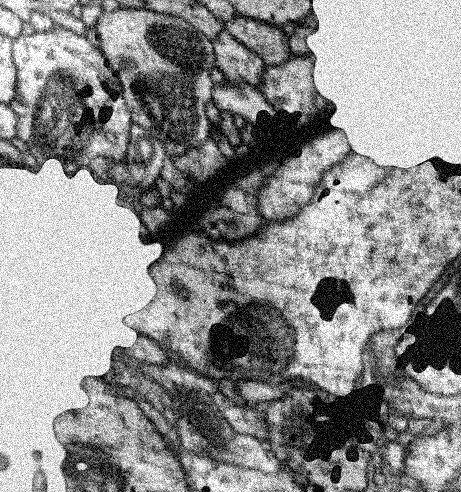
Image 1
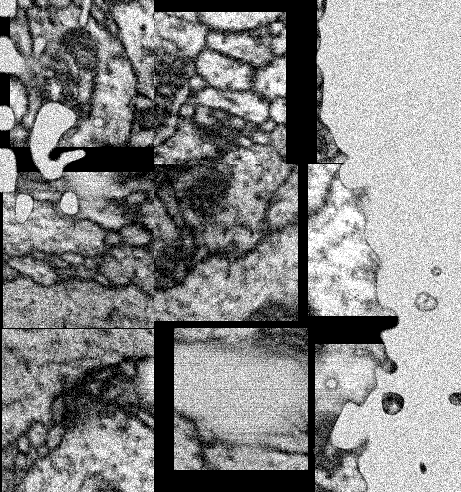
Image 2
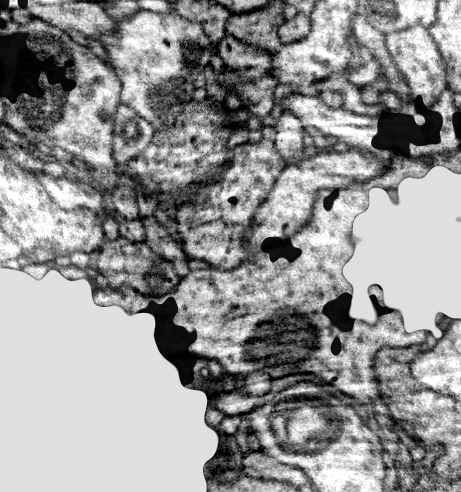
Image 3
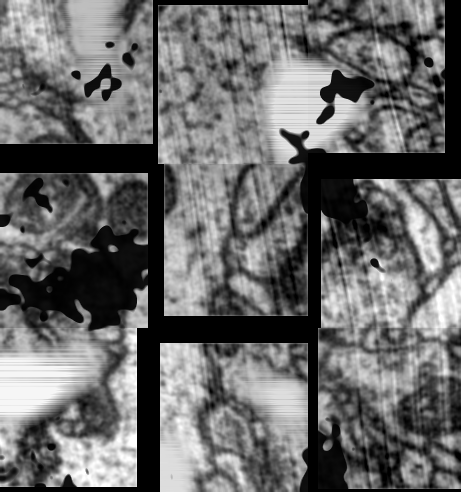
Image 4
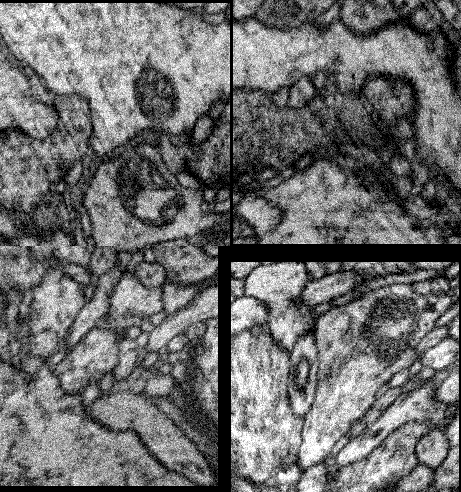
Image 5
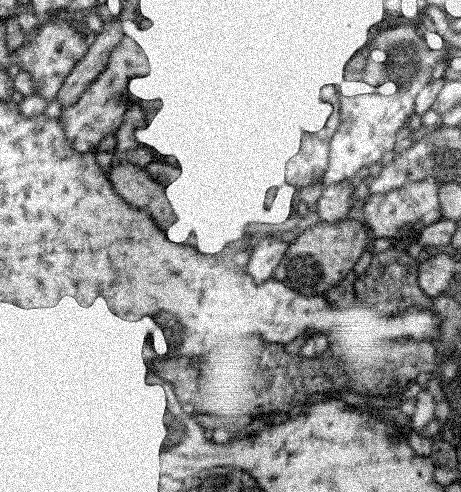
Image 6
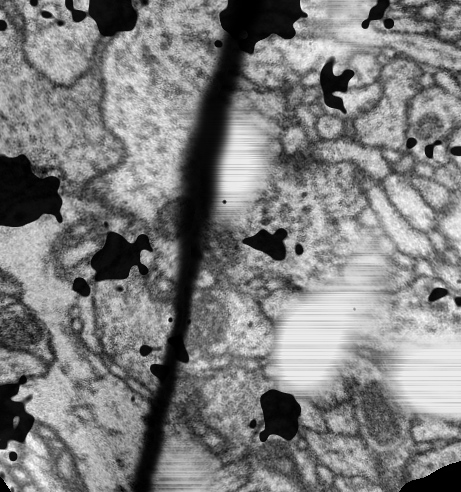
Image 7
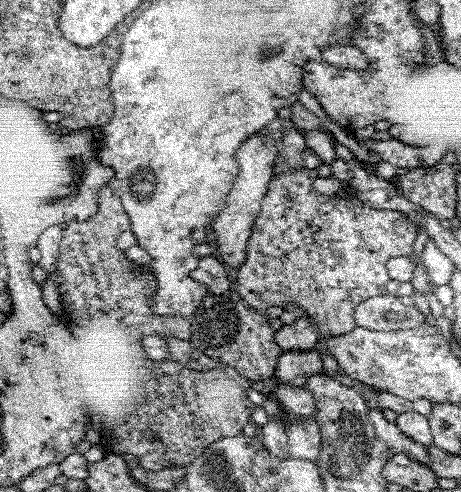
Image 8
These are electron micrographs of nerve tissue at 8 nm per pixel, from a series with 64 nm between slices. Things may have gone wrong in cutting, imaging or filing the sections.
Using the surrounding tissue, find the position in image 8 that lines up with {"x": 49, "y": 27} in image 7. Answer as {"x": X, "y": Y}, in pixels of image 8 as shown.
{"x": 85, "y": 3}

